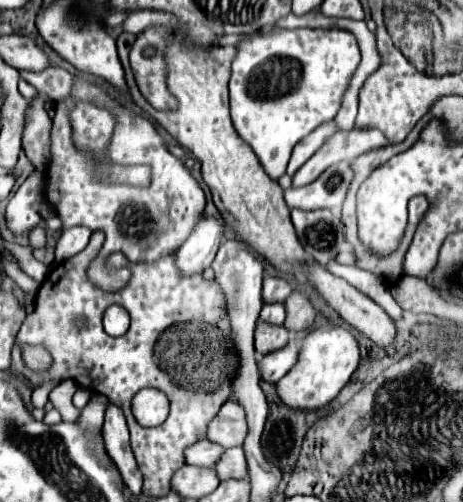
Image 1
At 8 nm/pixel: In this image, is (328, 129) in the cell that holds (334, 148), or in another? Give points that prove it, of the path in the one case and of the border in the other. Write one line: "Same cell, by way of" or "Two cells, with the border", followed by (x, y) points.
Two cells, with the border (293, 177), (321, 148), (321, 145), (338, 130)

